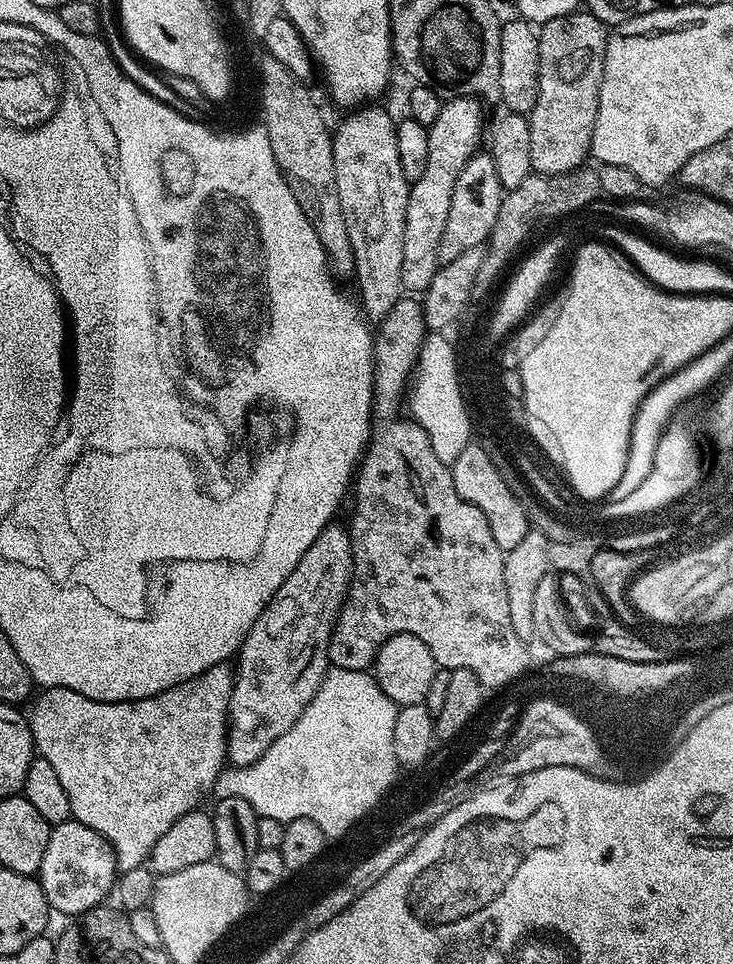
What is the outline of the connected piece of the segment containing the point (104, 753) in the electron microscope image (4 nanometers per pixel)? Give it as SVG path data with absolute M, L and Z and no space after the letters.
M227 663L215 664L202 674L190 678L181 684L173 684L170 690L162 694L154 694L150 698L141 700L123 700L122 702L98 702L86 698L69 688L45 688L35 697L36 705L30 711L30 723L32 725L32 742L39 759L50 762L58 779L62 781L62 787L66 790L66 798L70 798L71 819L76 820L82 826L90 826L102 838L108 840L108 844L116 852L116 867L120 872L134 870L134 866L145 866L154 850L154 842L182 818L182 814L195 812L201 807L200 804L211 793L217 778L226 767L228 755L228 707L230 706L230 694L232 693L232 682L234 672Z

